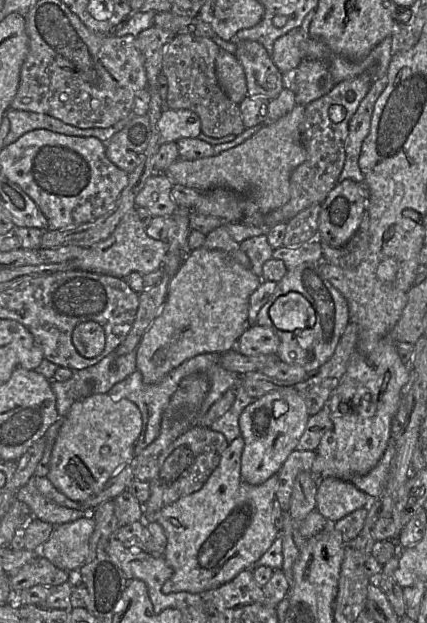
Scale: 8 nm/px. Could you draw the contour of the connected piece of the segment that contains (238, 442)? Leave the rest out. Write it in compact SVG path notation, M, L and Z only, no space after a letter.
M242 436L235 438L222 453L218 466L205 484L196 492L184 496L162 508L159 520L166 536L164 553L173 575L162 586L164 594L177 592L202 593L233 580L241 571L249 569L280 536L272 520L273 503L278 486L277 473L259 485L244 482L241 478L241 455L244 448Z

